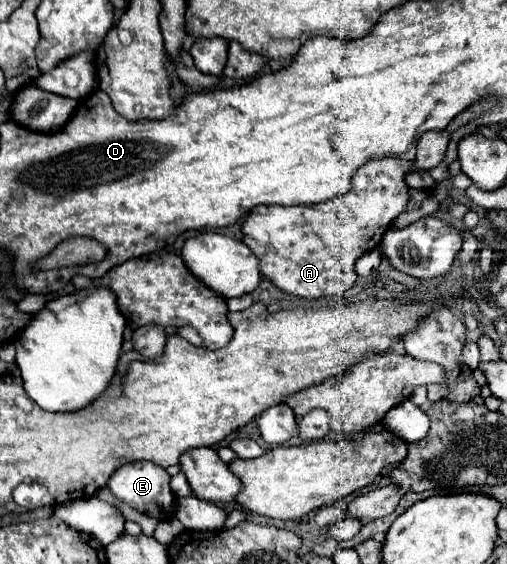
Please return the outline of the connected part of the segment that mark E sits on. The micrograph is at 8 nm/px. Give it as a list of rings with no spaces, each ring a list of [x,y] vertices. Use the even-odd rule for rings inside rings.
[[[133,462],[121,466],[109,480],[109,490],[141,514],[161,510],[155,506],[173,504],[175,496],[169,488],[169,474],[153,462]],[[167,494],[167,502],[163,498]]]

